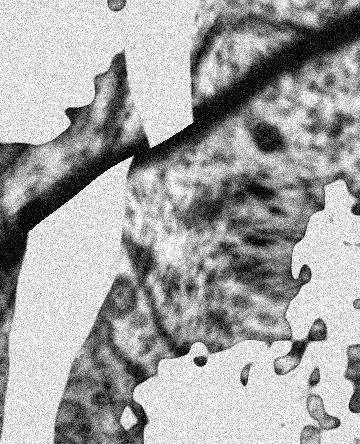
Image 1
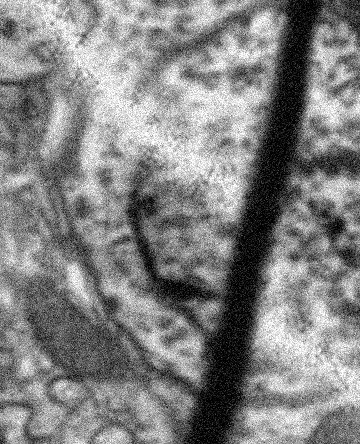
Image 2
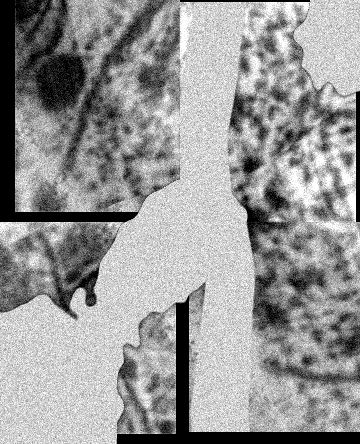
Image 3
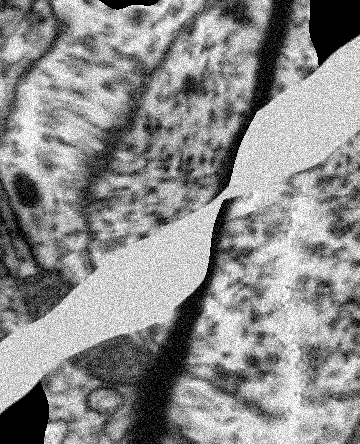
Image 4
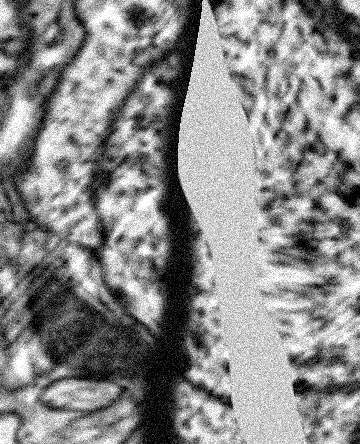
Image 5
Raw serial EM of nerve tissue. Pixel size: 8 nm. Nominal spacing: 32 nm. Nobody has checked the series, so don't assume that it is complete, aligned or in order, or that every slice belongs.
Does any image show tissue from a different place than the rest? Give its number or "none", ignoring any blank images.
none

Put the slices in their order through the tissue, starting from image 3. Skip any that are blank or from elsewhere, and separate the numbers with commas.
3, 1, 4, 2, 5

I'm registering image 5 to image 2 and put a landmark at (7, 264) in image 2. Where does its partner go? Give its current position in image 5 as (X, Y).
(8, 249)

